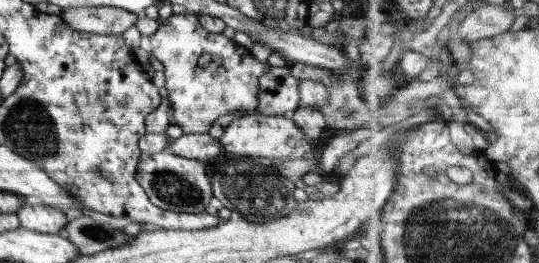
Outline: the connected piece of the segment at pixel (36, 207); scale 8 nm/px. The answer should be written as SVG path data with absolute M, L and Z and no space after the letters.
M27 201L16 215L20 228L36 233L61 234L68 223L68 217L61 211L36 201Z

